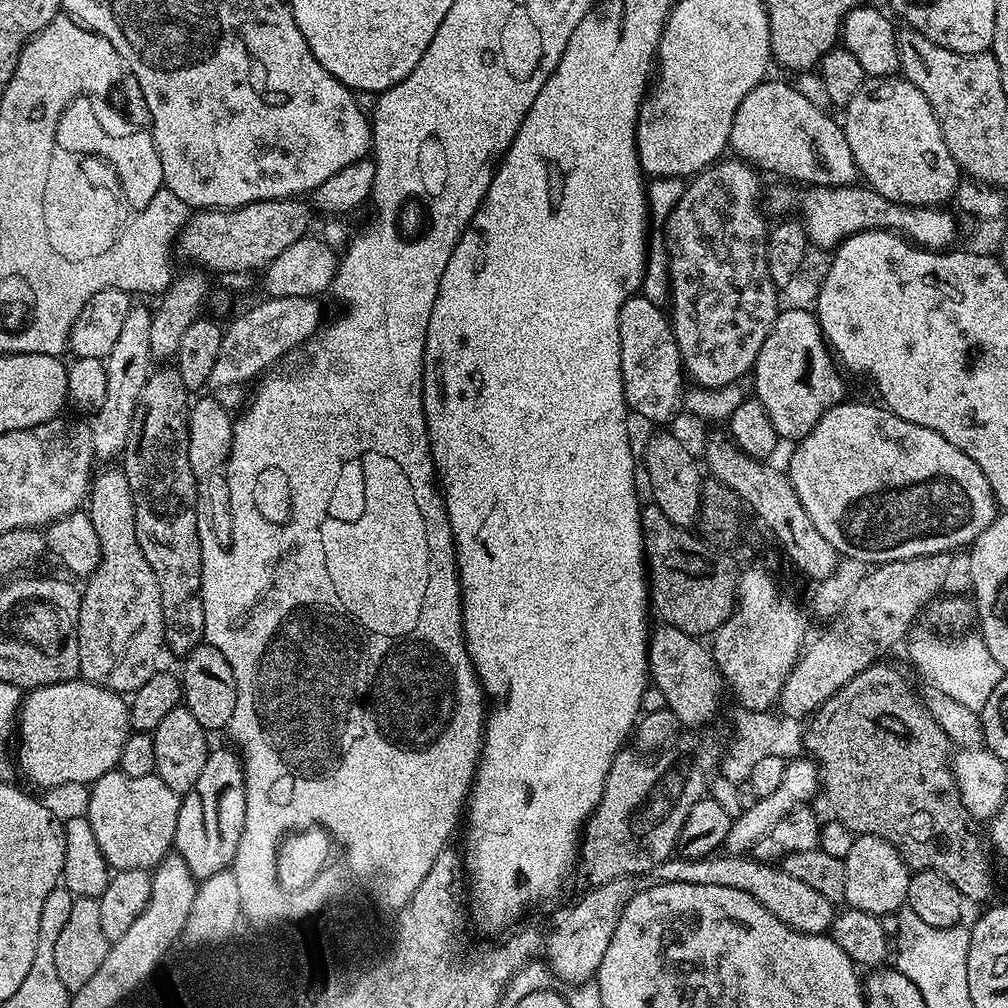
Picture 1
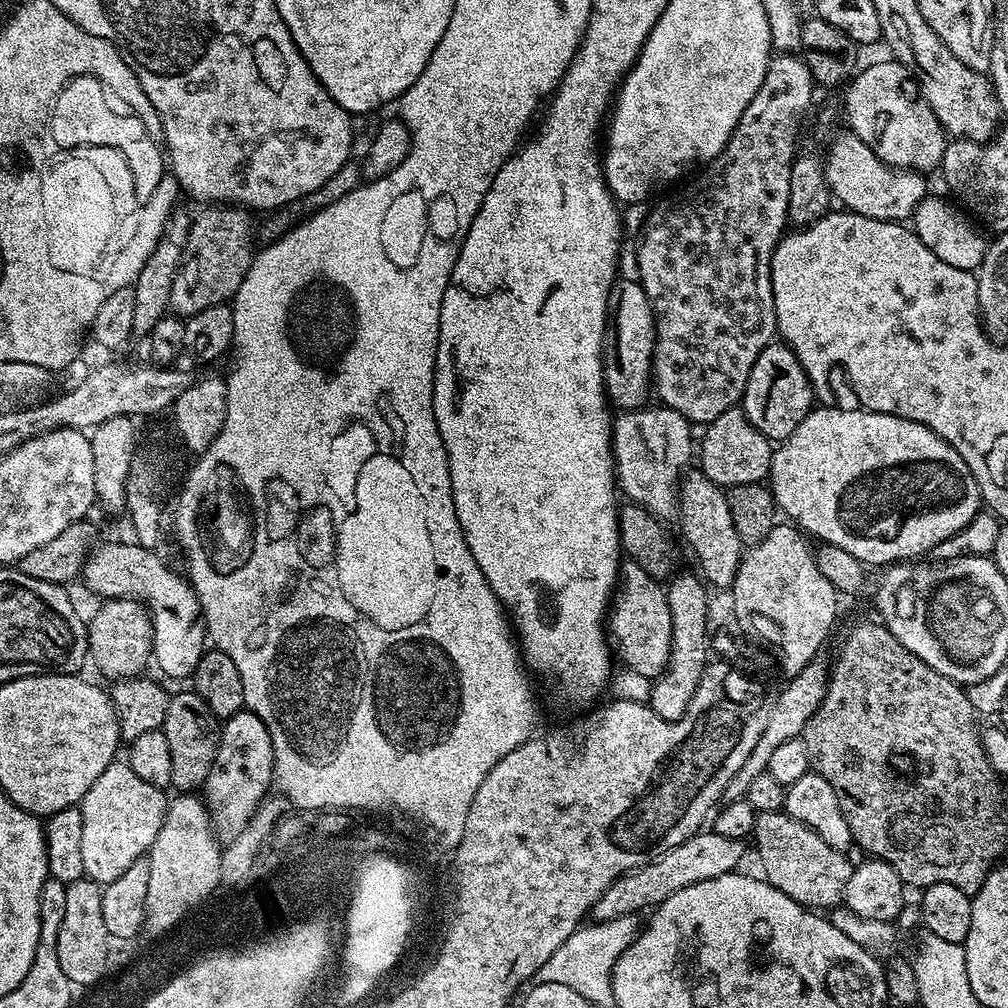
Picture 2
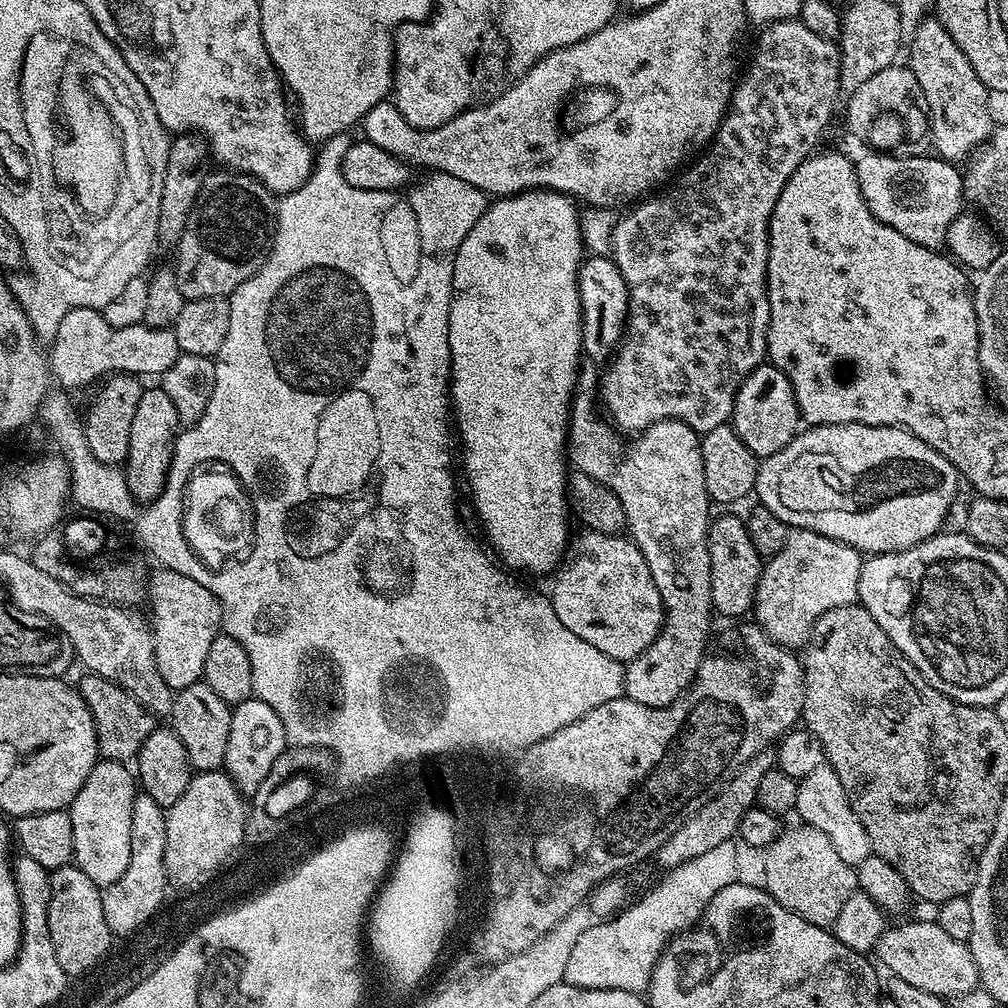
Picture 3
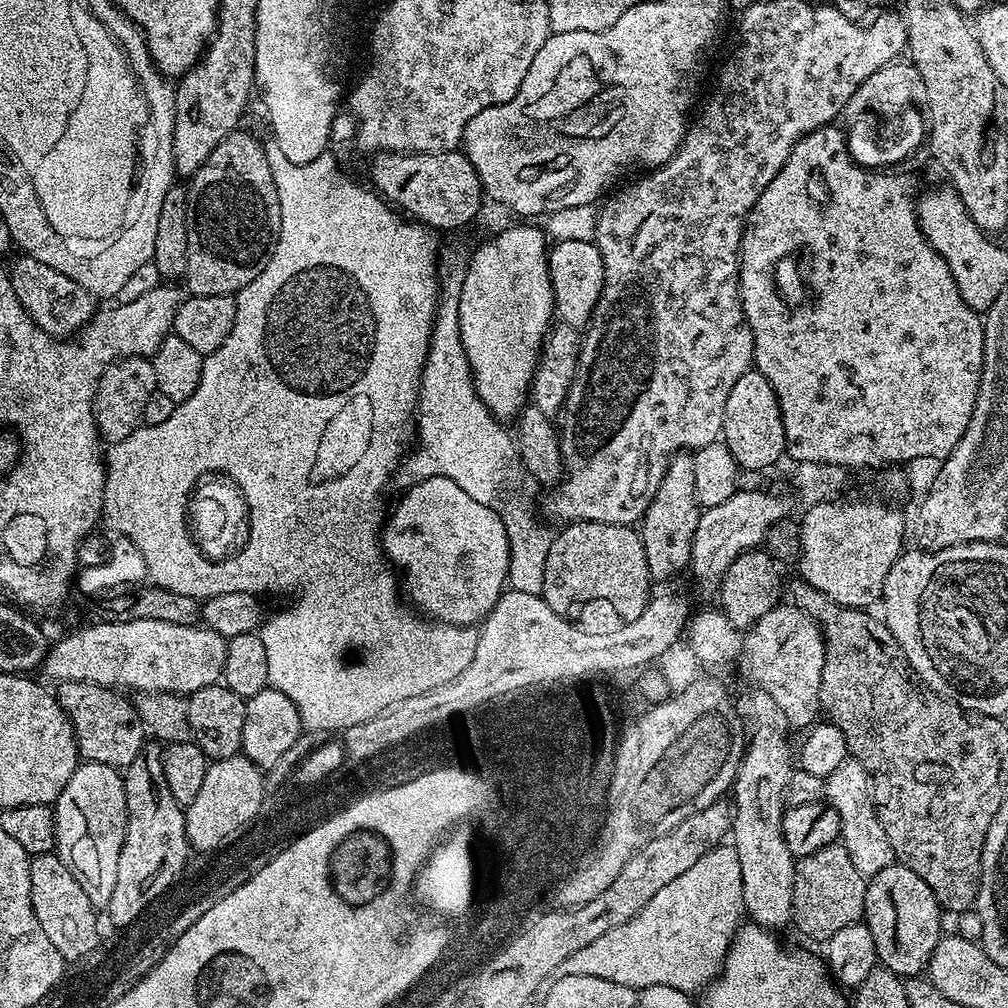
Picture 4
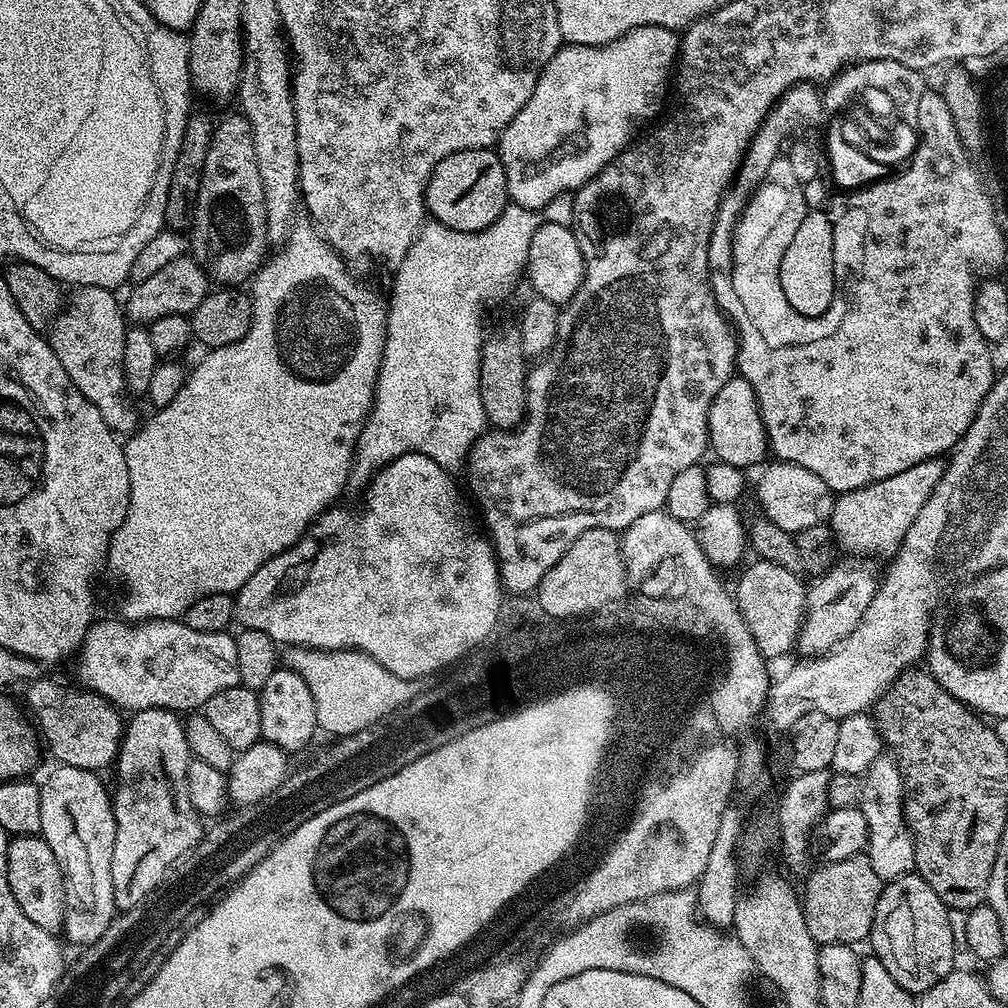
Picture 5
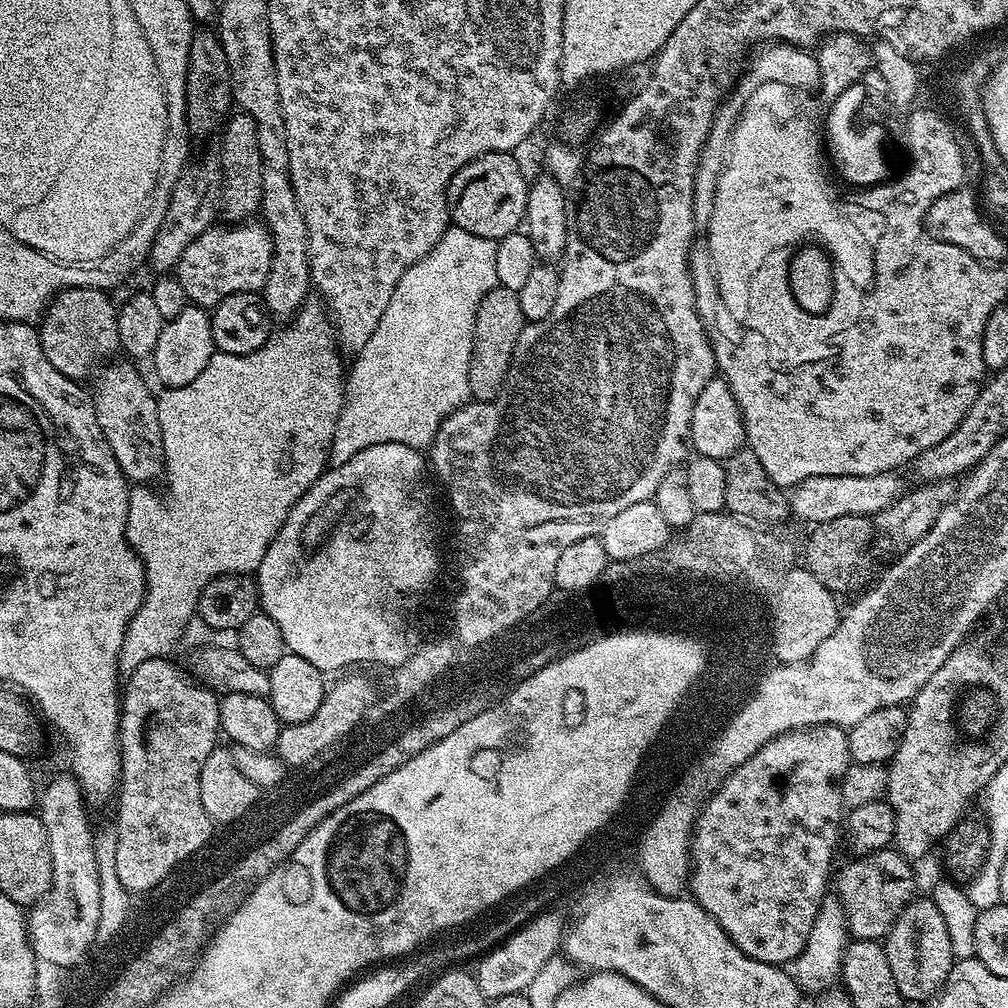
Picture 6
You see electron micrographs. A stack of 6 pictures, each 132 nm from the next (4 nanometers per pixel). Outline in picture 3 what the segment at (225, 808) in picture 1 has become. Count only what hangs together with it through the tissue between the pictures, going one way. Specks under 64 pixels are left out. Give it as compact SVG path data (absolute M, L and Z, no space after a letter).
M255 698L247 700L232 708L230 739L226 742L223 771L228 773L245 797L251 798L258 790L259 784L265 781L270 766L288 747L286 726L282 726L282 718L278 718L273 707L266 706L266 702Z

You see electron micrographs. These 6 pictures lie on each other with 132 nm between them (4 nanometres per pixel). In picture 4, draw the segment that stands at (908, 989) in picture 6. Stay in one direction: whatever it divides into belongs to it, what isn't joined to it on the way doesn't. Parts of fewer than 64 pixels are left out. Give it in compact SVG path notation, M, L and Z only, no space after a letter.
M893 862L869 877L862 918L874 939L877 961L902 978L919 975L940 940L941 911L930 886L904 864Z

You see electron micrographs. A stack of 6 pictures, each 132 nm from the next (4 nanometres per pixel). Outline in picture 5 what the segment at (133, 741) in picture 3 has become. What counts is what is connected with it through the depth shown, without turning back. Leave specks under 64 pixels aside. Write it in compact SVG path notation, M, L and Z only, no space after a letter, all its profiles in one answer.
M37 678L23 689L23 703L42 737L43 743L52 751L56 762L74 766L78 770L99 773L113 763L120 753L120 742L124 739L125 717L121 711L97 692L83 687L63 688L56 680Z

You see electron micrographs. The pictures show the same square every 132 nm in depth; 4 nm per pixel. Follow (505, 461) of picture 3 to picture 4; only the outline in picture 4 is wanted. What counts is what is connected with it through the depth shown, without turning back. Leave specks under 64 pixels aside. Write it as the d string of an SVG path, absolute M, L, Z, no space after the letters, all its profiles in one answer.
M516 223L520 224L514 225L513 228L506 229L505 232L498 233L493 240L486 241L473 256L470 256L464 270L464 281L462 282L460 301L458 302L458 330L460 331L460 337L462 338L462 350L466 350L466 358L472 367L472 381L476 387L476 393L484 405L492 411L493 416L501 422L508 422L519 416L521 410L529 403L532 373L536 371L536 363L540 361L540 350L544 346L544 337L548 335L548 329L554 320L552 283L550 282L550 274L548 273L549 241L546 239L545 233L541 231L541 229L540 233L538 229L531 228L531 226L528 225L531 223Z

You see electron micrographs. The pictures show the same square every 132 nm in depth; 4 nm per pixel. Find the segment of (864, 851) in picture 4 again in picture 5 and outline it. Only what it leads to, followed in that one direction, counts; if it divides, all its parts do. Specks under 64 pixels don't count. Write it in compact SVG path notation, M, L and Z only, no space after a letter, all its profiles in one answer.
M881 754L874 758L874 762L864 773L862 783L864 789L858 807L866 818L868 861L870 866L874 866L874 874L878 874L881 882L898 879L911 873L916 867L912 831L904 820L904 778L900 767L891 755Z

